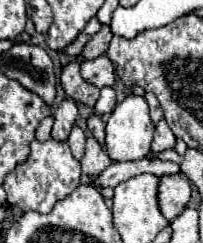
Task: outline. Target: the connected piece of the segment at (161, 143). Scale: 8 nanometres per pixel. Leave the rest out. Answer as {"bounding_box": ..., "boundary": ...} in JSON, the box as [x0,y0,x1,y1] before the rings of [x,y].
{"bounding_box":[151,120,175,154],"boundary":[[[161,120],[155,128],[155,138],[153,138],[151,150],[153,150],[153,154],[157,154],[157,152],[169,150],[169,148],[175,148],[175,136],[173,136],[171,128],[167,126],[167,122]]]}

